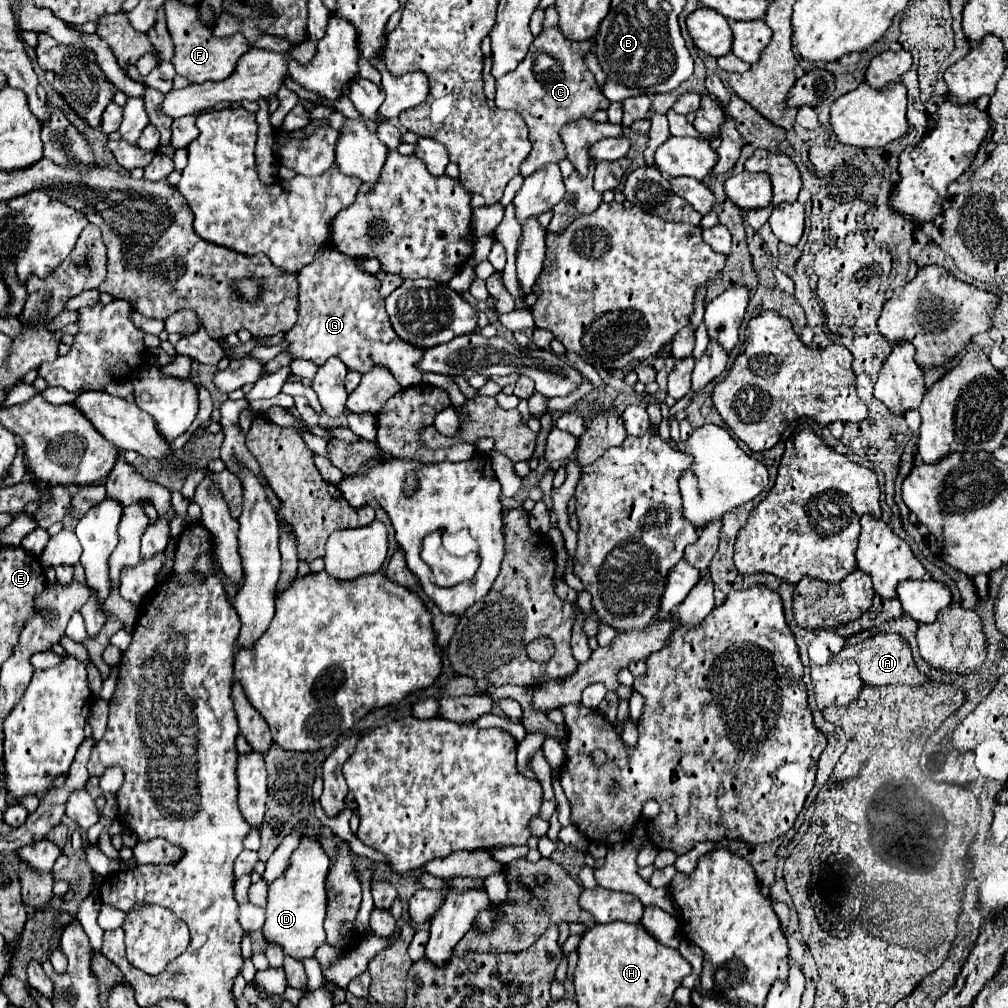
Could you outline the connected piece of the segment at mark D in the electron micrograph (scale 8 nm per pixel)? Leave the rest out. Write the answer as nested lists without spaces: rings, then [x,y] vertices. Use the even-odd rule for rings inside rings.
[[[302,837],[298,849],[290,857],[288,869],[268,887],[264,937],[270,943],[278,943],[286,955],[292,955],[298,961],[312,957],[316,947],[326,939],[324,917],[328,903],[324,875],[328,875],[328,867],[330,859],[324,853],[320,841],[312,837]]]

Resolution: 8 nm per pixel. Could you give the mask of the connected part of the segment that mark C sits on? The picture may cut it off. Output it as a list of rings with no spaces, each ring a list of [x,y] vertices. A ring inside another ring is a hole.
[[[544,29],[530,45],[524,61],[512,73],[496,81],[496,107],[518,111],[528,125],[532,155],[520,165],[522,177],[566,158],[565,146],[560,139],[560,129],[564,125],[584,117],[590,119],[598,109],[608,109],[610,101],[604,97],[594,75],[582,61],[582,55],[590,51],[590,47],[590,41],[568,41],[560,29]]]

